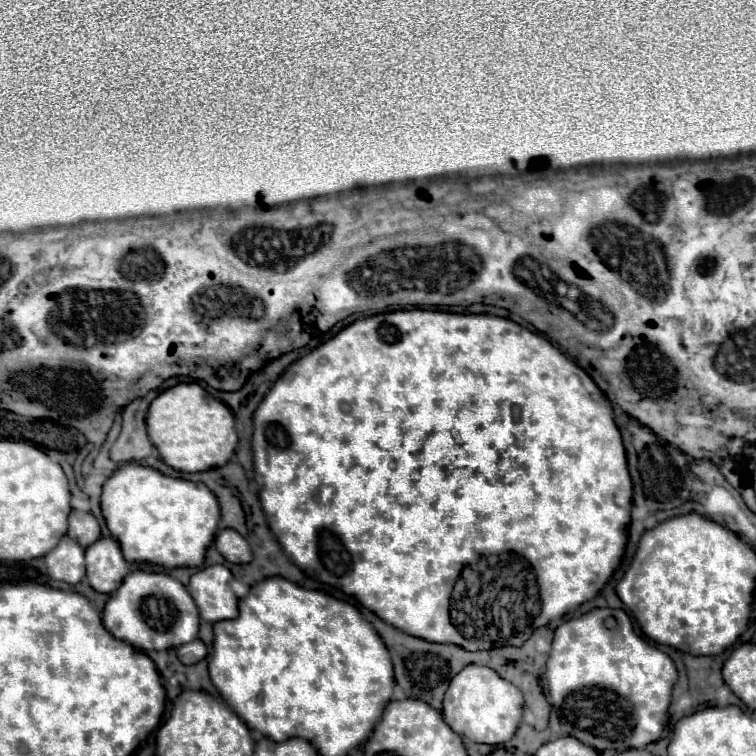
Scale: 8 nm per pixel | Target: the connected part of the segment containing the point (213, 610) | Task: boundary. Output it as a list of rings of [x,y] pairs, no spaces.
[[[210,565],[190,577],[188,591],[200,609],[200,617],[216,623],[236,617],[238,597],[232,591],[232,573],[226,565]]]

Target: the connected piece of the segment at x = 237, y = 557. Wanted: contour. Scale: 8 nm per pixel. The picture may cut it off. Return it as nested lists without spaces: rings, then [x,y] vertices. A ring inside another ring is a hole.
[[[234,529],[218,531],[214,545],[222,553],[222,557],[230,563],[250,563],[252,561],[252,551],[250,551],[248,541]]]

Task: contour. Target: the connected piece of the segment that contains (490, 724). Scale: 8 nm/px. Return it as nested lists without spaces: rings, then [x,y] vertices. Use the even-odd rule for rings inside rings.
[[[468,665],[450,681],[450,687],[444,695],[442,715],[450,729],[460,737],[466,737],[474,743],[502,745],[514,737],[522,719],[522,709],[524,699],[518,687],[502,679],[490,667]]]

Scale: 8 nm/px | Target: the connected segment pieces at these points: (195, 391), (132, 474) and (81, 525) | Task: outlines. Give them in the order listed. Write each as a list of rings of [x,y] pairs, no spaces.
[[[178,383],[162,391],[148,407],[146,425],[150,441],[156,445],[164,463],[186,473],[226,465],[238,443],[232,411],[222,401],[206,393],[198,383]]]
[[[146,465],[116,469],[104,483],[100,507],[126,561],[146,561],[166,569],[200,567],[220,521],[218,501],[204,483],[168,477]]]
[[[72,511],[70,513],[70,527],[68,527],[68,537],[78,541],[82,547],[92,545],[96,539],[100,539],[100,525],[90,513],[82,511]]]

